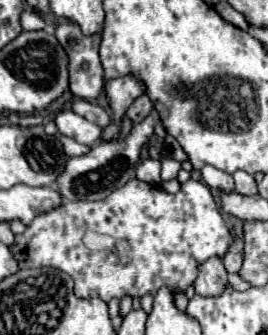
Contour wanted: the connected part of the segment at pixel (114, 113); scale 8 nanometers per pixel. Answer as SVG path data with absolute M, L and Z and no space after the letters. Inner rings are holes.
M122 76L108 80L104 84L104 92L110 106L110 124L102 128L102 140L116 140L120 136L122 116L126 108L144 92L144 86L134 76Z

